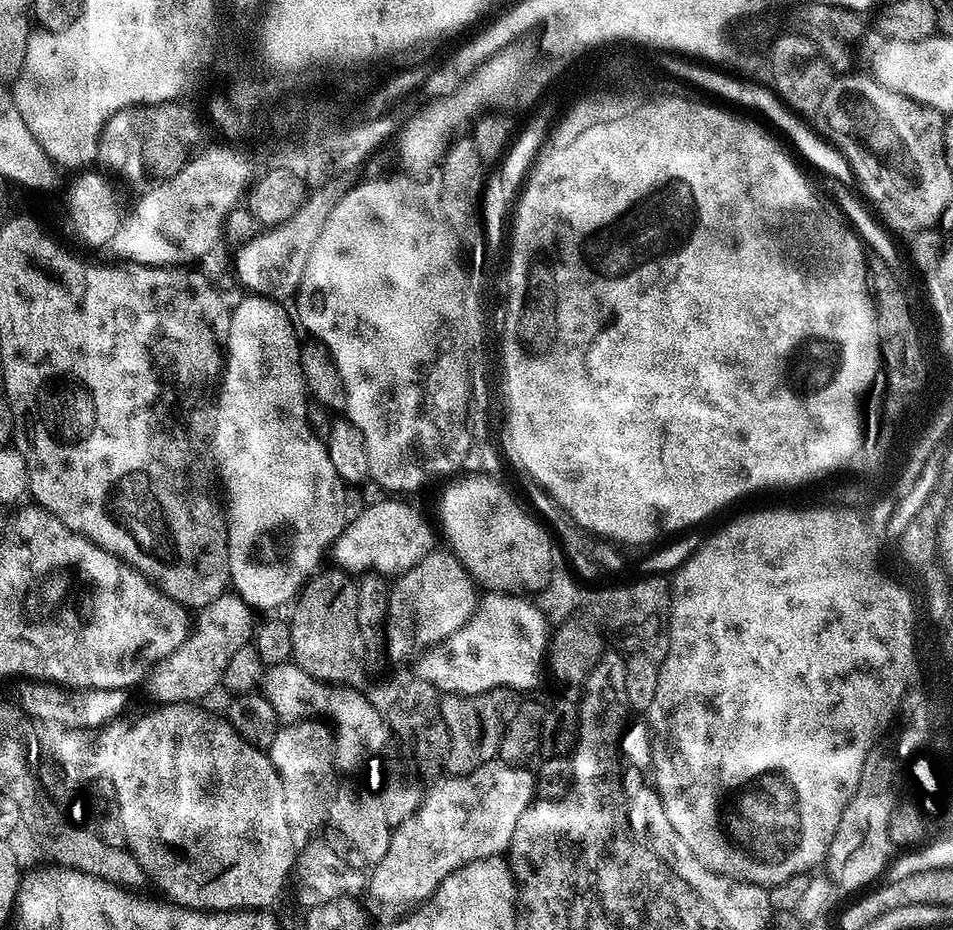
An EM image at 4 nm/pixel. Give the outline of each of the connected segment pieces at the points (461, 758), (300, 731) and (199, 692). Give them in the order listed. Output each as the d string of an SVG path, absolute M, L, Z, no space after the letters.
M502 688L478 696L448 694L441 699L442 718L446 718L446 730L450 734L448 755L444 757L448 776L469 776L483 764L493 763L499 757L502 736L508 726L508 720L514 718L517 703L517 697Z
M323 719L297 720L285 723L278 730L272 745L266 749L270 762L282 778L282 794L286 794L286 814L297 829L320 828L329 823L328 810L338 784L335 759L330 758L333 731Z
M225 594L218 597L214 602L210 602L206 607L199 609L200 616L197 624L195 621L194 631L189 635L188 641L184 643L174 654L167 657L163 664L155 669L151 675L150 685L152 684L152 692L164 704L191 704L200 702L203 696L211 694L215 688L221 687L220 679L226 670L226 662L230 662L238 649L246 643L249 643L254 631L253 609L249 608L241 596L235 594Z

